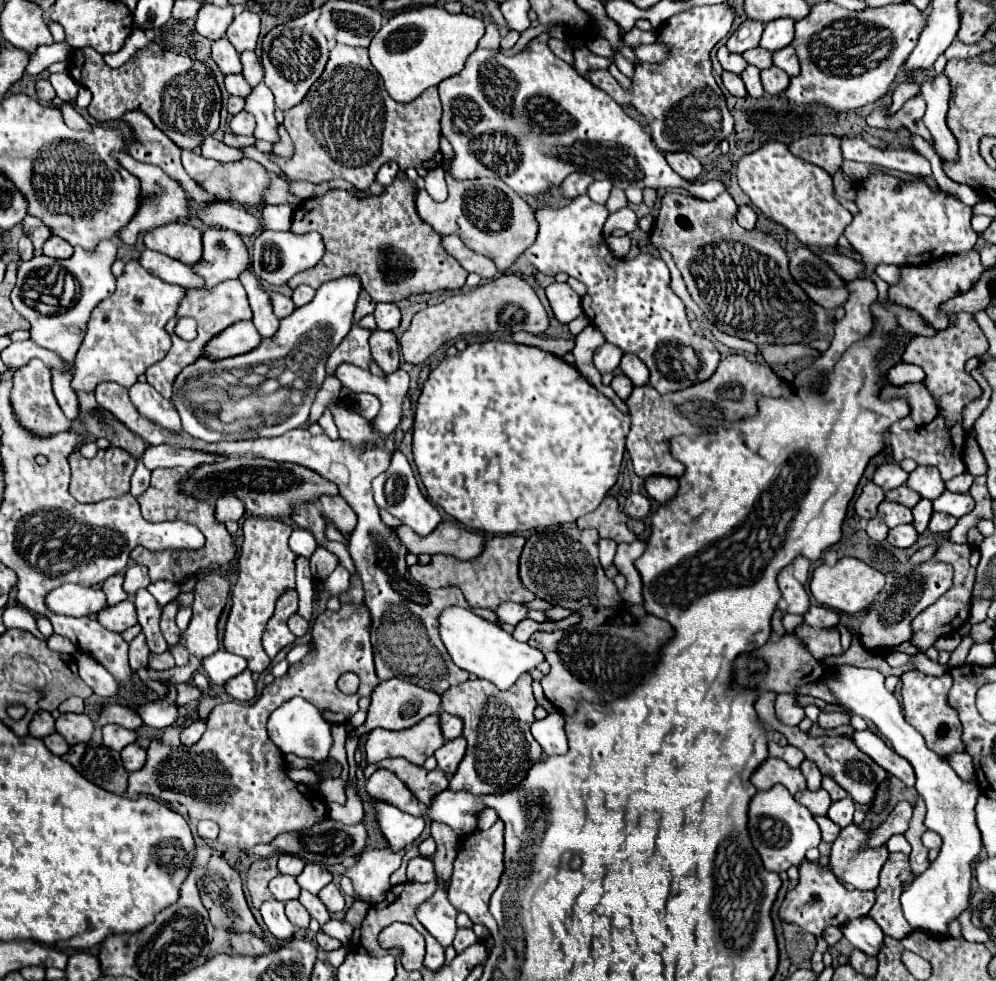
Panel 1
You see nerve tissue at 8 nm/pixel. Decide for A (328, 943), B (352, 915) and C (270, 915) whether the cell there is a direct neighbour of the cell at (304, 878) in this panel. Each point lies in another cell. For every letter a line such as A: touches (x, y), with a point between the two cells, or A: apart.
A: apart
B: apart
C: apart

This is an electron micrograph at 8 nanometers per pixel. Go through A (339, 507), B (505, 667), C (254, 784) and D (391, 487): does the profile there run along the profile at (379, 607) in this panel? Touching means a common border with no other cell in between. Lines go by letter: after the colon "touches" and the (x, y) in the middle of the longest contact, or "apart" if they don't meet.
A: touches (354, 511)
B: touches (444, 644)
C: touches (370, 641)
D: touches (372, 482)

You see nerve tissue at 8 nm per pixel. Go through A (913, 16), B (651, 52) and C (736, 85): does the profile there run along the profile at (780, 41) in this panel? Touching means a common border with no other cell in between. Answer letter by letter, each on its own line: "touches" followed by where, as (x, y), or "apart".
A: touches (794, 32)
B: apart
C: apart

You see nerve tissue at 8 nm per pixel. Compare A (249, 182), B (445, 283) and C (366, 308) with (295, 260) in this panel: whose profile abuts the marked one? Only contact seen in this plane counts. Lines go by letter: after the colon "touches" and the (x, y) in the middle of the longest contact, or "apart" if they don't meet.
A: apart
B: touches (318, 260)
C: apart

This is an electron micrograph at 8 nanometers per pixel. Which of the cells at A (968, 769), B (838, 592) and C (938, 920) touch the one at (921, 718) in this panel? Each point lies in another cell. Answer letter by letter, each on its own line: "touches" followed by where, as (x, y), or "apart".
A: touches (955, 752)
B: apart
C: touches (918, 732)

